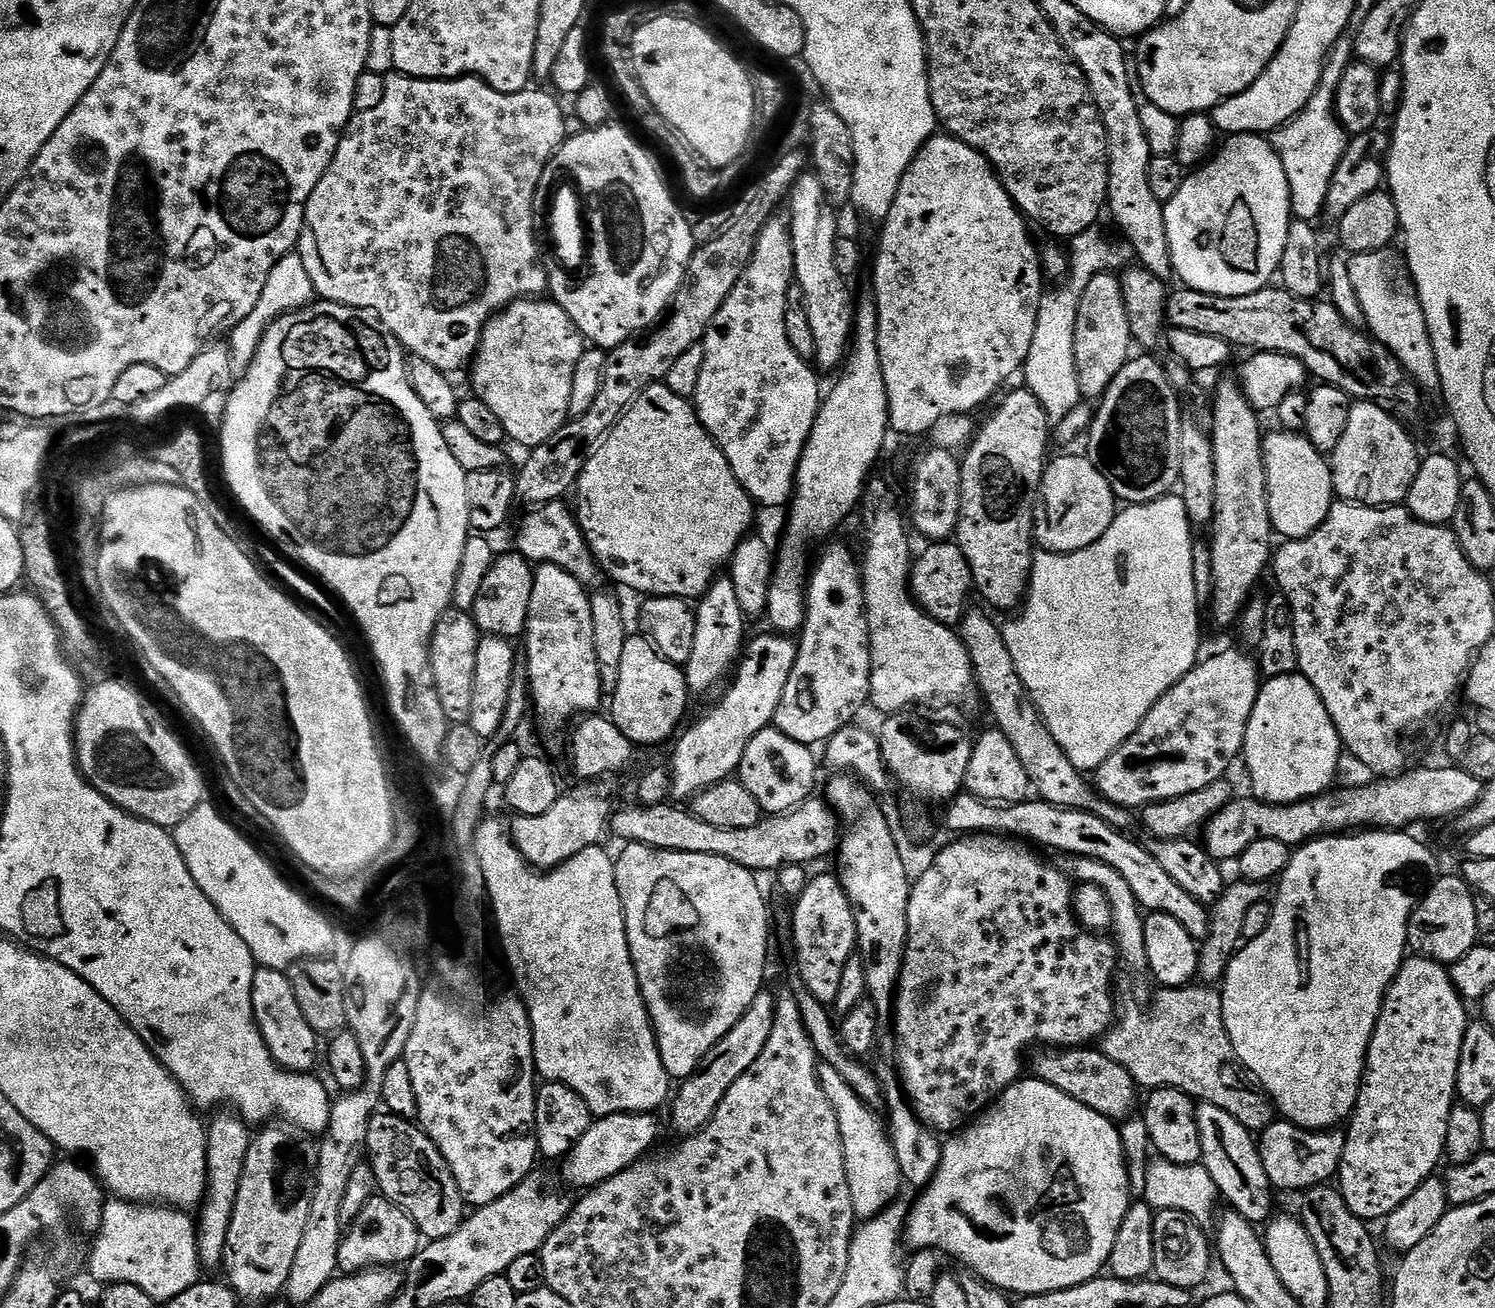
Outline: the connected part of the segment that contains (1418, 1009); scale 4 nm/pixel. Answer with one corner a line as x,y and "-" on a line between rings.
1415,954
1409,955
1405,959
1404,964
1400,967
1398,974
1394,978
1394,982
1389,986
1388,993
1384,995
1384,1005
1380,1011
1380,1017
1378,1018
1376,1029
1372,1035
1372,1041
1368,1047
1368,1066
1364,1070
1364,1081
1360,1087
1358,1102
1346,1124
1344,1161
1341,1162
1338,1173
1338,1187
1341,1194
1344,1195
1346,1206
1350,1206
1350,1210
1359,1220
1365,1222
1373,1222
1372,1220
1377,1220
1377,1222
1383,1221
1394,1210
1398,1210
1398,1206
1402,1206
1402,1202
1406,1202
1406,1198
1410,1198
1410,1194
1414,1194
1414,1190
1418,1190
1418,1186
1422,1186
1422,1182
1426,1182
1431,1178
1437,1171
1436,1167
1439,1166
1440,1160
1442,1164
1442,1161
1445,1159
1446,1130
1450,1122
1452,1105
1457,1099
1456,1079
1458,1078
1458,1062
1462,1058
1462,1042
1466,1038
1466,1030
1470,1023
1470,1017
1468,1017
1468,1012
1464,1008
1467,1008
1466,1002
1460,997
1460,992
1452,981
1451,971
1437,960
1431,960
1425,956

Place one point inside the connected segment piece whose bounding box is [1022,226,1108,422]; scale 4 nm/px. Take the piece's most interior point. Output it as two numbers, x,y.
1050,373

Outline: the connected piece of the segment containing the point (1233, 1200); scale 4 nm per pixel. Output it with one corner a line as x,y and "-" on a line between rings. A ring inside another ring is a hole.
1201,1103
1196,1109
1200,1137
1202,1138
1202,1165
1209,1171
1223,1203
1233,1212
1242,1214
1251,1224
1264,1226
1274,1215
1272,1195
1274,1189
1266,1178
1266,1166
1262,1166
1257,1137
1249,1128
1242,1126
1234,1114
1226,1114
1213,1104

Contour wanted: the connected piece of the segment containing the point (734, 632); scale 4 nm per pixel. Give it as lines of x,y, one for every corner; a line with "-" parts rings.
724,574
713,580
706,590
706,594
700,597
694,608
696,625
694,626
694,650
690,650
690,658
684,668
684,676
688,679
689,693
708,692
716,688
733,671
734,665
739,661
745,647
746,635
744,636
744,623
746,617
742,606
738,606
738,594
734,594
734,582
731,575

